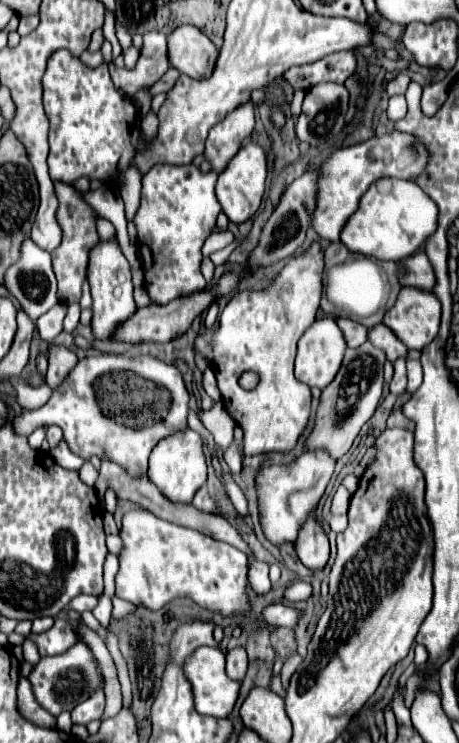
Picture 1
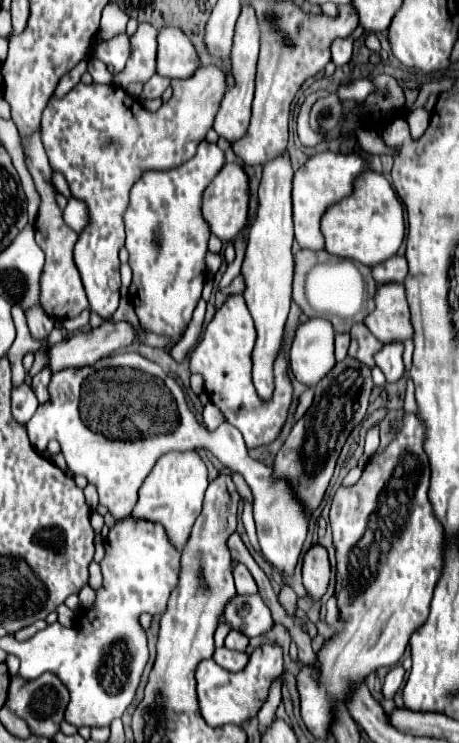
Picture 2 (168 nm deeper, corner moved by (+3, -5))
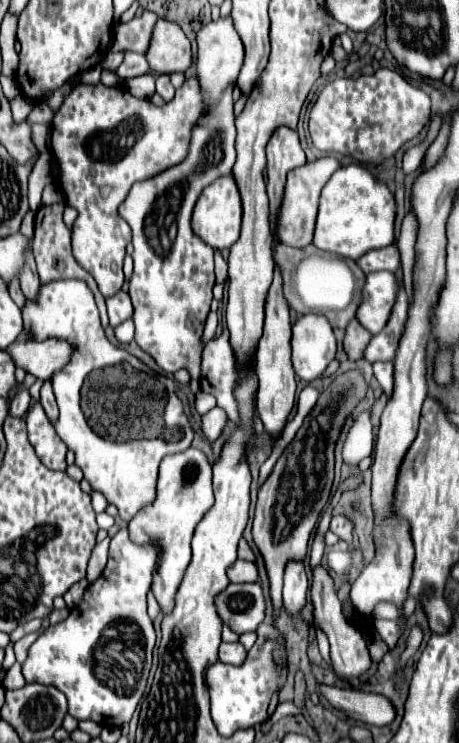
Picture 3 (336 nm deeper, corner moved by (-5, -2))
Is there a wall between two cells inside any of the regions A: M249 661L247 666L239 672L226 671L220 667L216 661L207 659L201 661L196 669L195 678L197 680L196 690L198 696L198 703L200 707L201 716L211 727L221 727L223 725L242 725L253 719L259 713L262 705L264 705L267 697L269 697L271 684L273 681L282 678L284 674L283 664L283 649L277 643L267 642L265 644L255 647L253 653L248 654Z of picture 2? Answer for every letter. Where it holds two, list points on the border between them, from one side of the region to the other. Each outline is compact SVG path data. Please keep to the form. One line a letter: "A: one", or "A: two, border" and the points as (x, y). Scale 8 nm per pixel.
A: one

